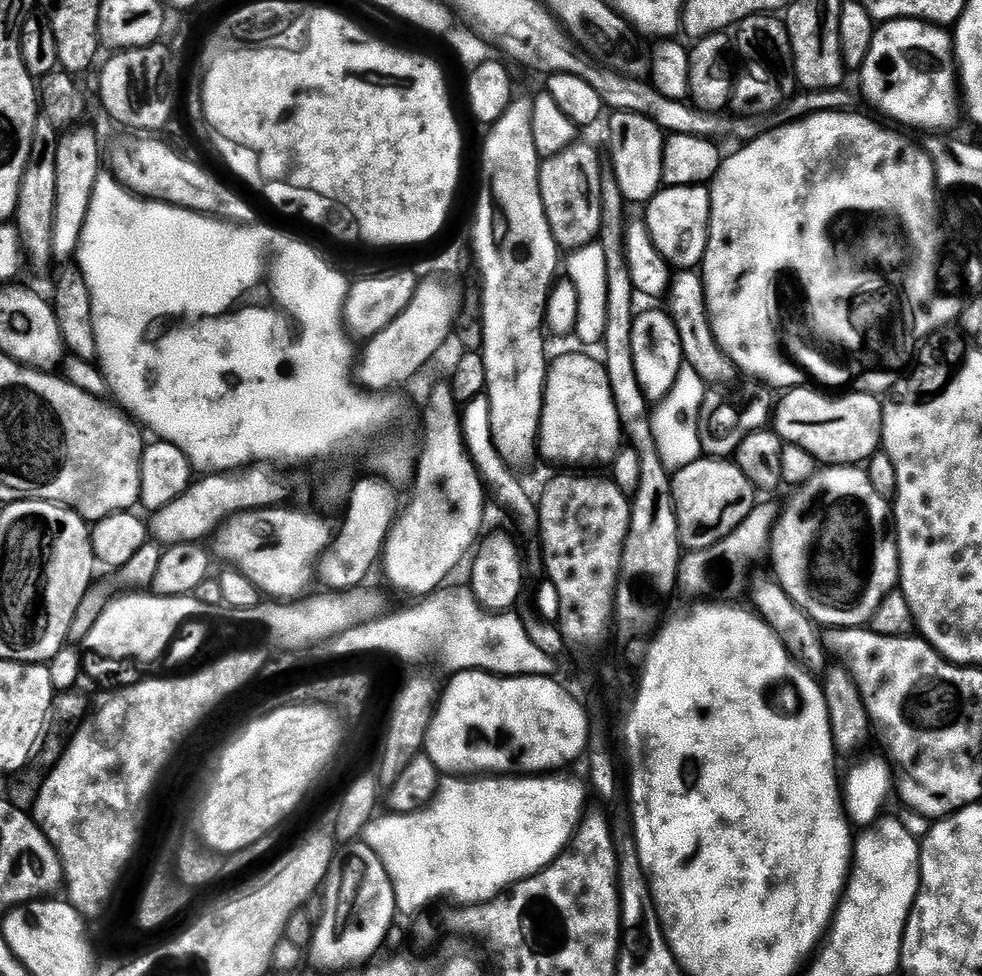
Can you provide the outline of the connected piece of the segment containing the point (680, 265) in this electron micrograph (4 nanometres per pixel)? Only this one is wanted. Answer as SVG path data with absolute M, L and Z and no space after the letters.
M661 187L653 200L646 205L646 223L650 238L673 269L696 270L703 265L704 251L708 245L708 223L712 209L712 194L707 187L670 188Z

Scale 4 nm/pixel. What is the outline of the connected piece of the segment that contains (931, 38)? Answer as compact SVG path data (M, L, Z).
M923 18L889 20L881 23L870 42L870 54L858 69L864 96L880 112L885 112L897 125L909 124L912 128L925 128L925 133L940 134L952 130L956 115L961 115L962 100L958 95L958 65L954 59L954 40L943 27L929 24Z

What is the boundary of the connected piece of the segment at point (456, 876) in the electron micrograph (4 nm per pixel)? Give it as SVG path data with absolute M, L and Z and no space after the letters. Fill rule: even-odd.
M528 774L523 778L516 778L520 780L508 780L512 778L448 778L443 781L442 787L439 792L436 794L435 800L432 801L431 804L428 805L427 808L424 809L423 812L411 812L410 814L406 814L405 816L397 816L395 814L387 814L388 816L384 816L381 820L377 820L377 818L372 818L367 821L363 825L362 828L362 840L363 843L367 846L368 849L372 852L376 852L378 854L378 858L382 862L382 866L386 866L386 874L388 875L388 880L392 883L392 889L394 890L394 894L396 895L396 912L402 914L405 912L406 915L410 916L409 918L415 917L417 913L421 911L423 908L427 908L433 902L439 901L441 898L451 898L453 901L457 901L461 904L476 904L481 900L494 900L497 896L507 893L509 889L511 889L513 884L517 884L520 880L525 880L526 878L530 878L534 874L538 874L543 868L548 867L552 861L557 860L560 857L561 852L565 851L568 847L568 843L572 841L572 836L576 832L576 827L581 822L583 812L585 811L586 805L584 805L584 788L579 784L576 780L563 780L563 775L560 774Z

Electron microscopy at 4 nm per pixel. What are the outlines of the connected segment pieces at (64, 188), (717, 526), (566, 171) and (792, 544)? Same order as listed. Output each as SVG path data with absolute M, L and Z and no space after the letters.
M64 132L56 147L58 166L58 198L54 206L54 234L52 235L52 254L57 261L71 261L80 245L80 235L90 210L90 198L94 186L102 175L102 144L92 140L88 132Z
M701 458L696 460L690 466L679 469L679 471L677 471L675 475L672 476L672 501L676 503L676 518L678 520L678 534L680 535L681 545L683 545L683 547L688 550L699 550L702 548L709 548L710 546L714 546L722 538L726 538L728 535L730 535L733 530L738 527L746 517L748 517L750 510L756 507L758 503L758 493L756 487L753 486L748 478L746 478L746 474L742 474L742 470L731 459Z
M577 142L571 144L566 150L562 150L558 154L547 157L540 165L540 193L542 194L542 206L546 210L546 222L550 224L550 230L554 238L556 239L556 244L562 250L575 250L577 248L584 248L588 244L593 243L599 237L600 234L600 223L602 222L602 198L600 197L600 166L602 163L602 158L596 154L595 150L591 148L588 144L583 144L583 142Z
M860 466L821 467L816 476L810 478L810 482L801 484L799 488L795 489L793 496L796 497L788 505L786 503L783 505L780 519L776 522L776 529L772 531L770 561L772 560L773 566L776 567L777 577L775 576L775 579L779 586L803 610L805 616L817 625L829 624L830 627L841 628L841 630L867 625L872 619L874 610L878 610L878 606L882 606L882 598L886 598L886 594L894 591L900 579L900 551L896 548L894 528L890 523L889 501L884 500L882 494L878 494L878 490L874 490L874 486L870 486L868 473Z

